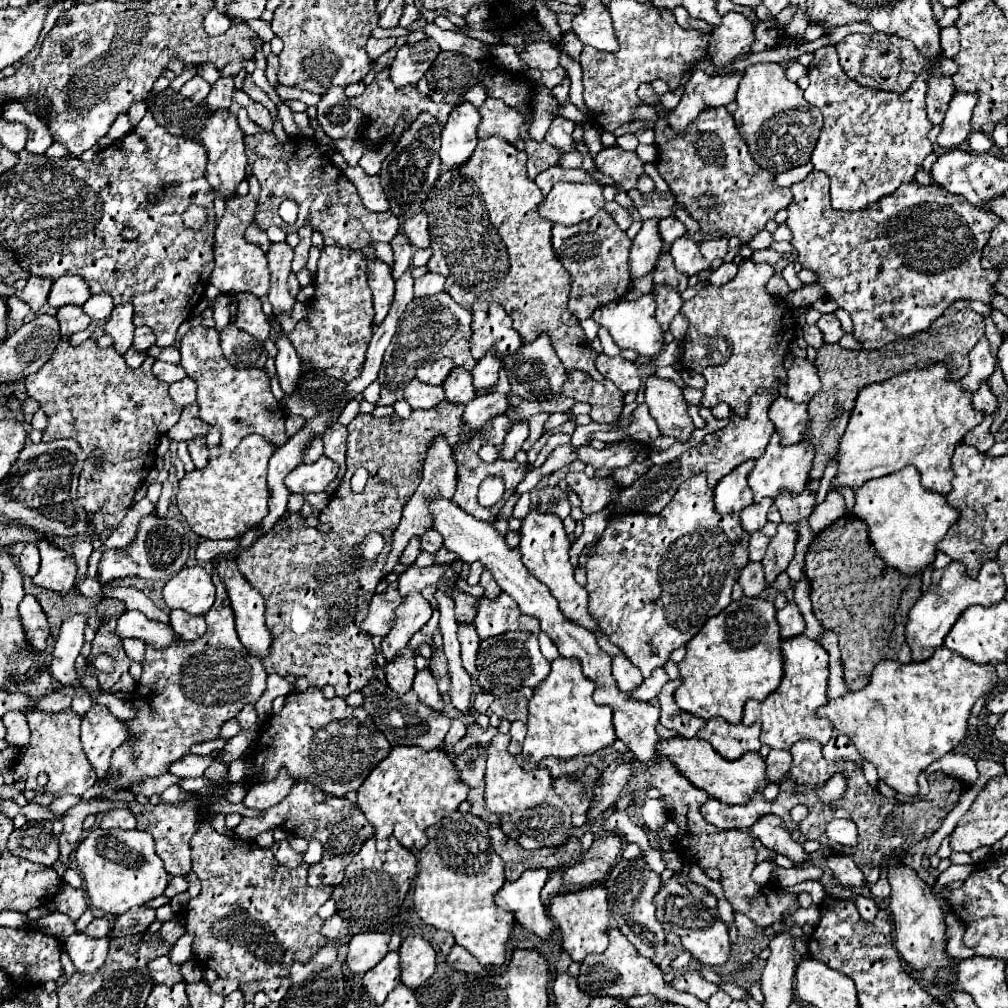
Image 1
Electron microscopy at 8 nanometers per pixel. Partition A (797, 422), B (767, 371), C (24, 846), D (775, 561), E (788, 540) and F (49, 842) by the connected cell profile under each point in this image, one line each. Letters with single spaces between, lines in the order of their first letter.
A
B
C F
D E

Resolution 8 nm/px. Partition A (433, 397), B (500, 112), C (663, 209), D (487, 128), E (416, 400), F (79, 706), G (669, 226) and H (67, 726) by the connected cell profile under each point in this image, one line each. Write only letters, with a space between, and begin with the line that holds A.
A E
B D
C
F
G
H

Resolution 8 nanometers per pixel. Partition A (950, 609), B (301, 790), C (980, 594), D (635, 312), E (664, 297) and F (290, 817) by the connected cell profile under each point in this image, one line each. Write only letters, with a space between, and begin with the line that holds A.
A C
B F
D
E

